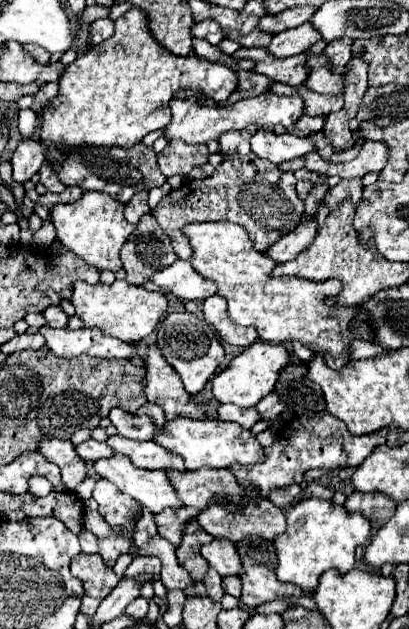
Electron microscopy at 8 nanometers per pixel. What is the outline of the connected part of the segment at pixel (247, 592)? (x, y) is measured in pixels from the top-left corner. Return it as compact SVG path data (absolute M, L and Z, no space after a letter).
M249 537L249 541L237 545L237 553L241 557L241 567L245 569L241 575L241 603L245 607L255 607L281 595L307 595L293 585L277 581L277 555L273 541L261 541L261 537L255 541L255 537Z

